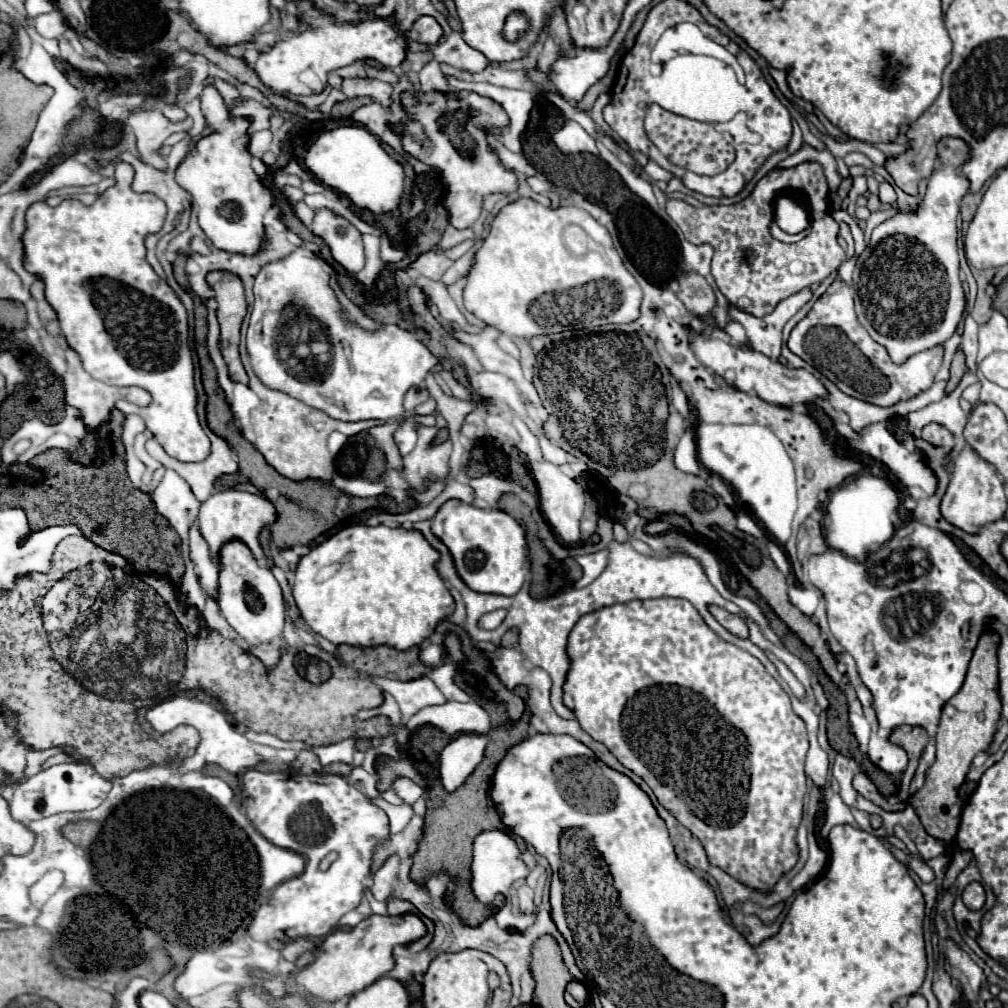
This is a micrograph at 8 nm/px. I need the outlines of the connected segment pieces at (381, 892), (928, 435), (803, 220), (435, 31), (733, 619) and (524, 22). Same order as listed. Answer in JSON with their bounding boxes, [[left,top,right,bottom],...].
[[371,856,399,900],[921,424,955,446],[775,194,809,234],[407,16,441,44],[707,606,749,638],[503,12,529,42]]

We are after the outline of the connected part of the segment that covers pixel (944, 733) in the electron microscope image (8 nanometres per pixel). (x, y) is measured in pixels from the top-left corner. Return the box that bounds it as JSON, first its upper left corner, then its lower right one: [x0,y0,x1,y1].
[913,634,1001,842]

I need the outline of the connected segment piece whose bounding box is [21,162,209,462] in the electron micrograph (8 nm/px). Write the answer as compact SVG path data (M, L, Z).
M114 162L115 173L114 178L117 180L115 186L107 188L91 206L83 206L79 200L63 200L59 206L51 208L47 206L45 202L35 202L27 214L25 214L25 232L21 236L23 240L23 266L29 274L37 276L39 280L43 280L47 292L45 292L45 300L51 304L51 308L57 312L57 320L59 320L59 326L61 326L61 332L67 340L67 344L79 354L81 362L83 362L83 368L95 378L95 380L101 380L105 384L111 384L111 386L139 386L139 388L145 388L149 394L151 394L151 404L147 408L139 408L135 404L125 404L125 406L117 406L121 412L125 414L137 414L143 418L145 426L153 432L155 440L165 448L165 452L181 462L197 462L197 460L205 460L205 456L209 454L209 438L205 436L201 424L199 424L199 418L197 418L197 412L195 412L195 404L197 404L197 392L193 388L193 360L191 360L191 350L189 350L189 344L187 344L187 336L189 336L189 326L187 326L187 312L185 312L185 306L181 304L181 300L175 296L175 292L169 288L169 284L165 280L161 280L153 268L147 264L145 260L145 246L143 246L143 240L147 234L153 234L153 232L159 232L161 226L163 226L163 220L165 220L165 202L161 198L157 198L155 194L137 194L131 190L129 182L133 180L133 168L125 162Z

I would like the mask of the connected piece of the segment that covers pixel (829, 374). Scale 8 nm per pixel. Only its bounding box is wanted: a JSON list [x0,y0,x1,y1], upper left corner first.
[787,280,943,406]

